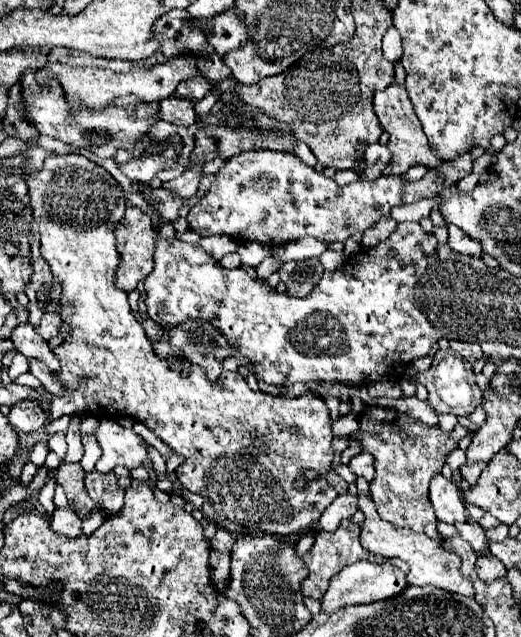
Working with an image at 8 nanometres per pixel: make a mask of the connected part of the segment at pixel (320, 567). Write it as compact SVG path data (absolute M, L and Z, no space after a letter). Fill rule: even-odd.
M343 520L335 532L323 532L323 530L317 532L315 544L311 546L311 550L307 550L303 554L303 560L309 566L309 578L303 582L303 596L321 600L323 594L327 592L331 576L335 576L339 570L343 570L351 562L365 560L369 556L367 550L359 544L359 530L361 530L361 524L353 524L351 520Z

